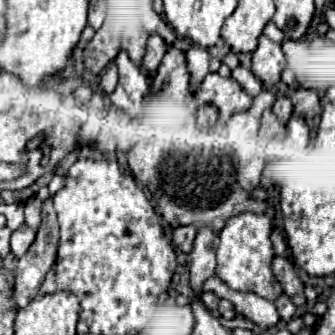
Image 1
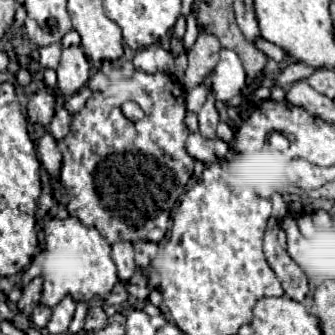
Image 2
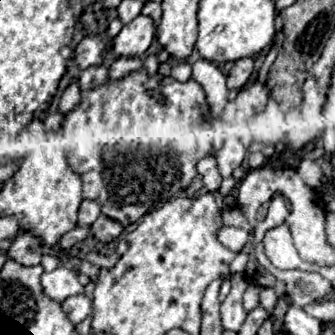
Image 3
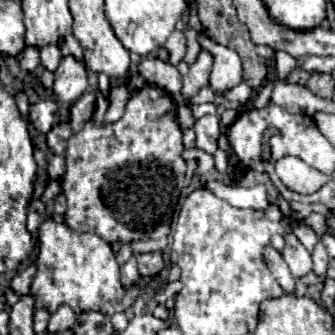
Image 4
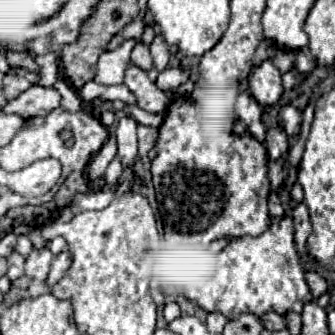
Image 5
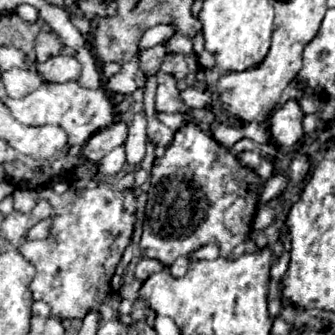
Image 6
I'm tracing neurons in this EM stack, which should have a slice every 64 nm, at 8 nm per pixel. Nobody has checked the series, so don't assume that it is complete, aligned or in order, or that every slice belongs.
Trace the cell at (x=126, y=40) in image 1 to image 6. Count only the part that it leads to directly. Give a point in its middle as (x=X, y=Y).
(x=166, y=100)

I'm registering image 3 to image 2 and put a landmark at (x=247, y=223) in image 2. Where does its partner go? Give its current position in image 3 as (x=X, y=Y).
(x=208, y=257)

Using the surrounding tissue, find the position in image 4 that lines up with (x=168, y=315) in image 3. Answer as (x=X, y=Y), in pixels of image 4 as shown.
(x=247, y=293)

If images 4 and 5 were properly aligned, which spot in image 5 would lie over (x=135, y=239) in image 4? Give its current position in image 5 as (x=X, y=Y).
(x=199, y=239)

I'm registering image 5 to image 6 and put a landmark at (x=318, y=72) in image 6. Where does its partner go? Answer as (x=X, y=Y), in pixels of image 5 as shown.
(x=283, y=31)

